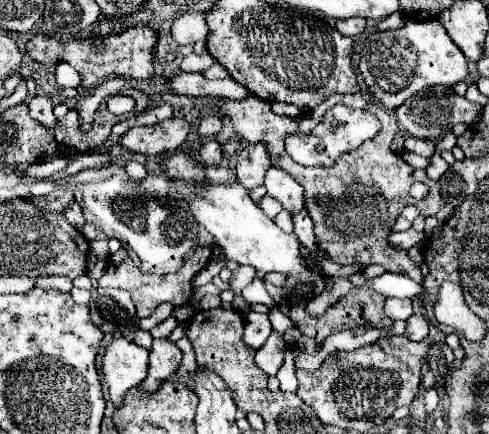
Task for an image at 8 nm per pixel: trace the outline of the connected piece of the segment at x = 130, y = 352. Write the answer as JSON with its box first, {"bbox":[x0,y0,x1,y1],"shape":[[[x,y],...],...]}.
{"bbox":[103,337,149,407],"shape":[[[115,337],[103,355],[103,377],[109,385],[111,401],[119,407],[127,389],[139,385],[147,377],[149,351],[127,341],[125,337]]]}

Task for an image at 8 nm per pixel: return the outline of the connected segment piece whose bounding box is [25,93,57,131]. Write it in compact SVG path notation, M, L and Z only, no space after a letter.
M37 93L37 95L29 97L25 103L29 105L29 111L31 111L31 117L33 119L37 119L39 123L43 123L49 131L55 127L57 119L53 115L53 103L51 103L51 97L49 95Z

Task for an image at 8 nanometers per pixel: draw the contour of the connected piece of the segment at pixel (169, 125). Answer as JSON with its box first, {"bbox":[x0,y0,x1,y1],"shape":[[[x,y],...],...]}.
{"bbox":[119,117,189,155],"shape":[[[173,117],[167,121],[161,121],[151,127],[135,127],[129,129],[121,141],[119,147],[129,153],[141,153],[141,155],[163,155],[167,151],[175,151],[187,137],[189,123],[185,119]]]}

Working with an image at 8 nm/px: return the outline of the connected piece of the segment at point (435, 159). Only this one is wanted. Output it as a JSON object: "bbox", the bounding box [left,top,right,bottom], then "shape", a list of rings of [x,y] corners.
{"bbox":[425,153,449,179],"shape":[[[435,153],[435,155],[429,159],[429,165],[427,165],[425,171],[427,171],[427,175],[429,175],[431,179],[439,179],[439,177],[447,171],[447,167],[449,167],[449,165],[443,161],[443,157]]]}

